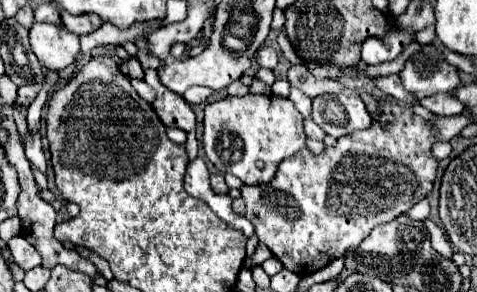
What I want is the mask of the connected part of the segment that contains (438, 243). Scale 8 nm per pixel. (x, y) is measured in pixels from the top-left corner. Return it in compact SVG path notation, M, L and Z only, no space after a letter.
M425 220L425 226L427 230L429 230L429 236L431 245L435 250L439 250L443 257L451 258L451 254L453 254L453 248L451 248L451 244L447 241L444 230L437 226L435 222L431 222L431 220Z

